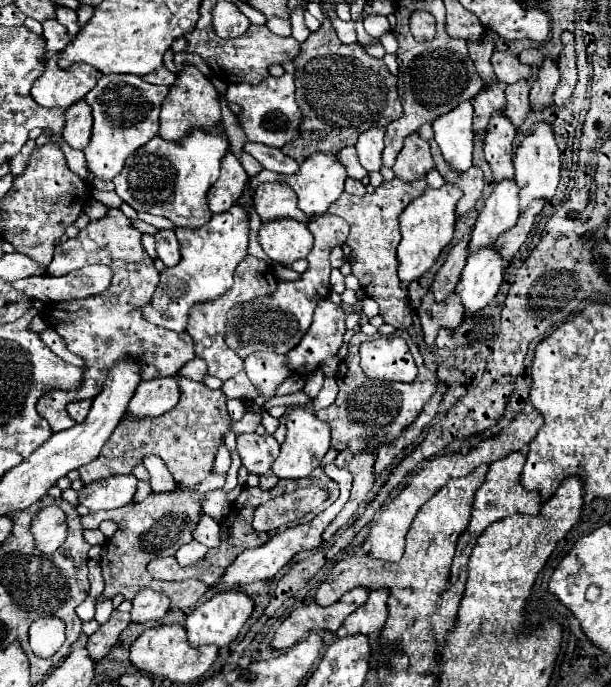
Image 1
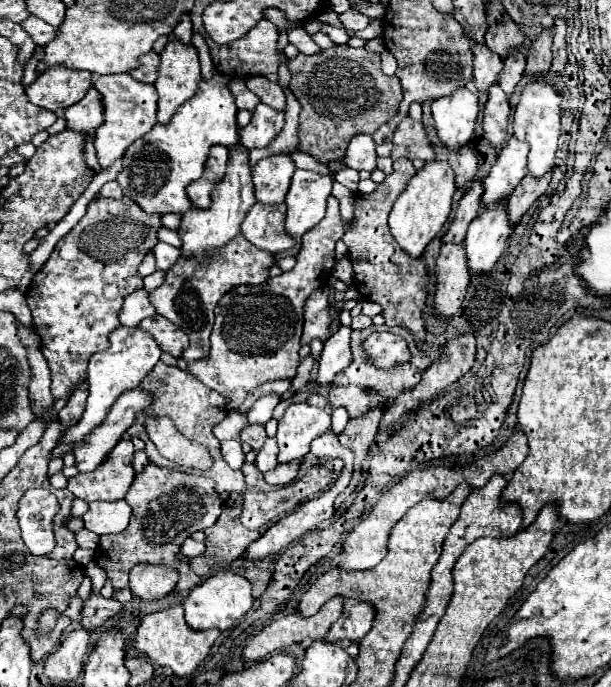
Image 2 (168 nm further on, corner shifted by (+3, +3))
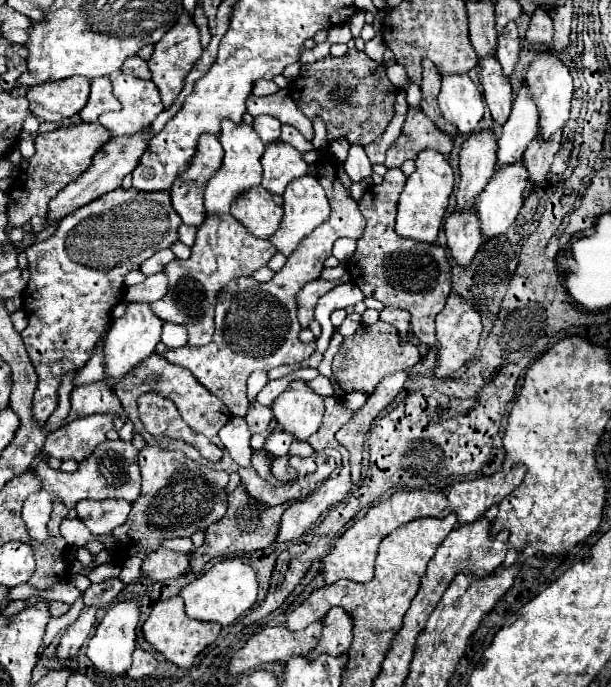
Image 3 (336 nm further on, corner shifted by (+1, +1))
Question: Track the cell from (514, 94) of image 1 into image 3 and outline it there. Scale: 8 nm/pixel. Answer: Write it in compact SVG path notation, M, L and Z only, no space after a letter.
M508 23L504 33L498 35L498 47L496 47L496 57L502 65L504 75L510 75L518 63L520 55L520 39L518 39L518 27L516 23Z

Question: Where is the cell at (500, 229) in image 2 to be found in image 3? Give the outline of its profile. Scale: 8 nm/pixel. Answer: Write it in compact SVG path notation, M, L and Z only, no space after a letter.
M518 159L516 163L510 163L508 167L498 167L494 171L488 185L476 199L476 209L478 209L484 239L492 239L496 235L506 233L506 229L514 223L514 219L524 203L526 189L528 189L528 171L524 169L524 159Z

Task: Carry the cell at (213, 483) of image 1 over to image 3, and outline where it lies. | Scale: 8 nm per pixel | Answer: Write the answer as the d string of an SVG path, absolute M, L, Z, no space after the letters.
M232 417L222 429L220 429L220 441L222 445L230 451L232 459L242 467L242 465L250 465L250 457L252 457L252 449L250 449L250 431L248 425L244 423L244 419Z

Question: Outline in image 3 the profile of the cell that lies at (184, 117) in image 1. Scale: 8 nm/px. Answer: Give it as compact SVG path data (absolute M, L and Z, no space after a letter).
M184 11L180 15L176 27L172 27L172 31L164 33L164 37L154 45L154 53L152 53L150 61L148 61L148 67L152 71L152 81L156 83L160 95L162 95L162 103L164 103L166 109L174 103L174 99L182 91L184 79L192 71L192 67L200 59L200 55L202 55L202 45L200 45L198 27L194 25L192 15L188 15L188 11Z

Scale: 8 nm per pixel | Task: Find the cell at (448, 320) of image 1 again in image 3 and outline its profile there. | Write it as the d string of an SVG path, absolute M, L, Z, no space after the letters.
M476 207L454 209L454 213L450 213L444 223L444 231L452 259L464 267L470 265L472 257L476 255L482 243L480 219L476 219Z

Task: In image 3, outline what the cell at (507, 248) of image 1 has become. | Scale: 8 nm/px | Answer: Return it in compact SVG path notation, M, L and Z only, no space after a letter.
M556 131L556 135L552 135L552 139L548 139L548 141L544 141L544 139L540 139L540 135L536 135L536 139L532 139L532 143L526 147L524 161L526 161L528 173L530 173L530 183L534 187L544 185L546 173L554 159L554 153L560 149L560 137L562 137L562 131Z

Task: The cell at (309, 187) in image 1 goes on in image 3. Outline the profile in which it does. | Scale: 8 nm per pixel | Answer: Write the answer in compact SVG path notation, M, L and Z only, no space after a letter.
M308 175L294 179L294 181L286 187L286 191L284 191L282 197L284 197L282 223L280 223L278 231L272 235L270 243L276 247L276 251L280 251L280 253L284 253L285 256L289 256L290 253L296 249L296 245L298 245L312 229L316 229L322 221L328 219L328 215L330 215L330 205L328 205L328 199L326 199L324 189L322 189L322 185L318 183L318 179L316 179L316 177L308 177Z

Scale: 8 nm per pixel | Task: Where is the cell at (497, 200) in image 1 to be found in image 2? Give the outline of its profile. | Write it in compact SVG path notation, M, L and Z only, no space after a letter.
M510 139L504 149L498 153L498 159L494 167L490 169L488 177L482 181L484 193L482 193L482 205L488 207L492 203L504 203L508 201L510 193L520 185L522 177L526 177L526 155L528 147L526 143L518 139Z

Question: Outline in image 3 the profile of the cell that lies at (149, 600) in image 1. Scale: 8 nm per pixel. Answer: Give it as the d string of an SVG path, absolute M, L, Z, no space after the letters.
M160 547L160 551L152 551L152 555L146 555L142 561L142 573L156 581L166 581L172 577L180 577L188 571L190 563L186 553L170 551L166 547Z

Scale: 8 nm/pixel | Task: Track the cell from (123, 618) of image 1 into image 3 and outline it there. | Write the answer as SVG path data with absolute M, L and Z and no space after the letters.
M118 577L106 579L102 583L94 583L84 593L84 605L106 607L106 605L110 605L120 595L122 589L124 589L124 583Z

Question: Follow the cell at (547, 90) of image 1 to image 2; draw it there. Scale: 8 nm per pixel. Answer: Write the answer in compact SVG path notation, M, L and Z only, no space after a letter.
M542 31L542 35L530 45L526 59L526 77L546 75L552 63L552 31Z

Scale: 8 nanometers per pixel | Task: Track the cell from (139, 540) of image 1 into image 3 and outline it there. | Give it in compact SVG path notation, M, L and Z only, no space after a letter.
M150 445L140 451L138 463L142 471L142 493L138 501L132 503L126 523L112 531L114 537L126 545L128 555L140 549L152 553L160 547L164 537L190 537L224 517L226 485L230 481L226 471L216 471L192 461L182 451L166 451Z

